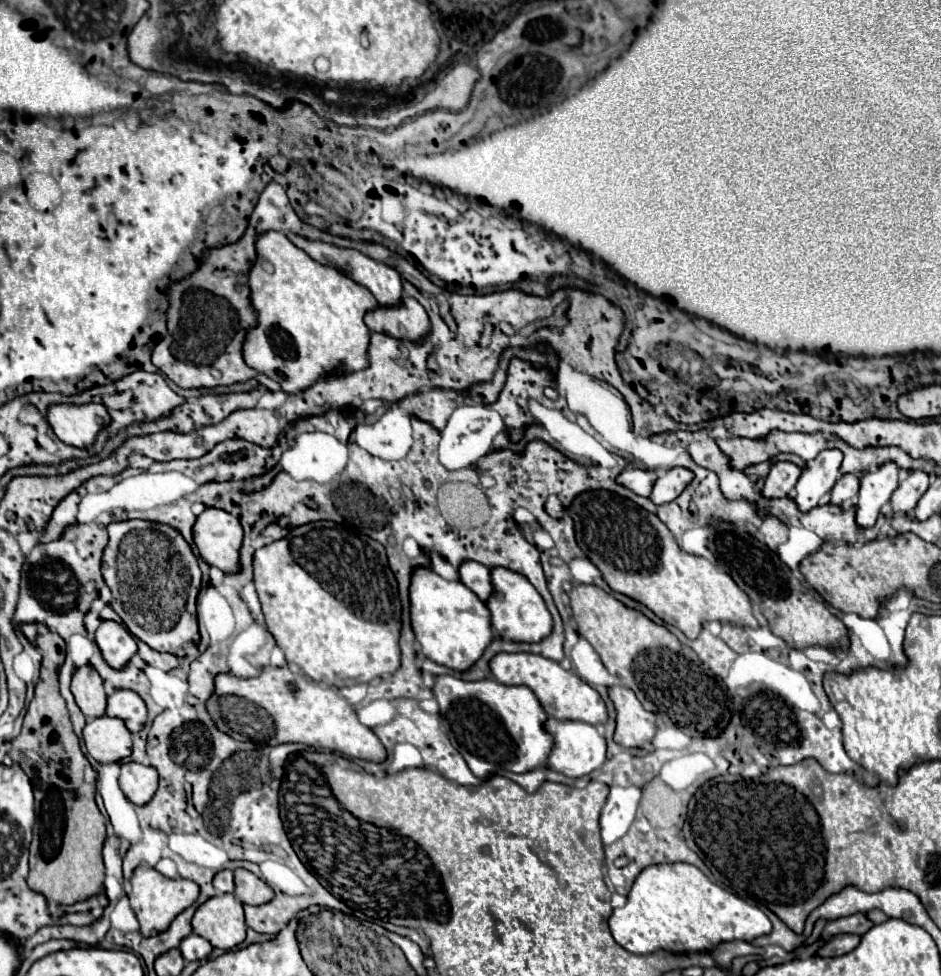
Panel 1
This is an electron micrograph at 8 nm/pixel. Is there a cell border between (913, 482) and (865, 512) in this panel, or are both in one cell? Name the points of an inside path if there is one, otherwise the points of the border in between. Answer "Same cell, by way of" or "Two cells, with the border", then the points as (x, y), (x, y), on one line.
Two cells, with the border (888, 507), (890, 499), (894, 494), (894, 491), (898, 488), (900, 473), (902, 472)

